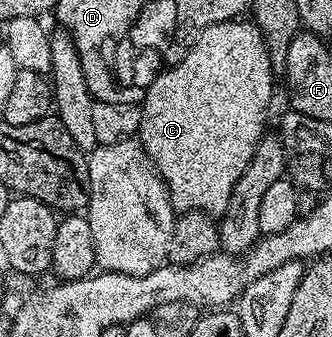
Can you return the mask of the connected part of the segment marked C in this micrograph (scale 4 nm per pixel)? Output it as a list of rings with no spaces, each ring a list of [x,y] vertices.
[[[233,19],[206,26],[201,31],[197,41],[188,47],[185,58],[181,62],[165,68],[165,73],[158,74],[144,89],[144,99],[140,105],[142,123],[140,124],[138,140],[143,145],[144,150],[148,152],[148,158],[152,160],[152,166],[155,167],[156,172],[164,180],[164,186],[168,188],[168,194],[170,195],[170,203],[177,214],[206,213],[213,219],[223,217],[230,199],[230,191],[234,191],[234,183],[238,183],[238,179],[242,179],[242,171],[246,171],[246,167],[258,147],[260,138],[265,136],[264,120],[268,117],[268,104],[272,101],[272,72],[274,72],[274,67],[257,26],[251,20],[242,20],[244,19]]]

